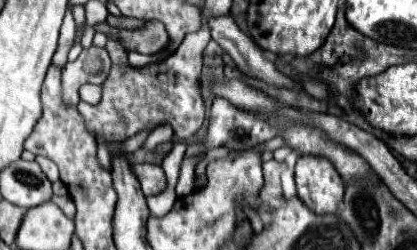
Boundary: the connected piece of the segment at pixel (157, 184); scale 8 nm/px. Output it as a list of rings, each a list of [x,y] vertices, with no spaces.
[[[142,163],[142,165],[134,165],[132,171],[134,171],[136,179],[140,181],[144,195],[156,195],[166,187],[166,177],[164,177],[160,165]]]

